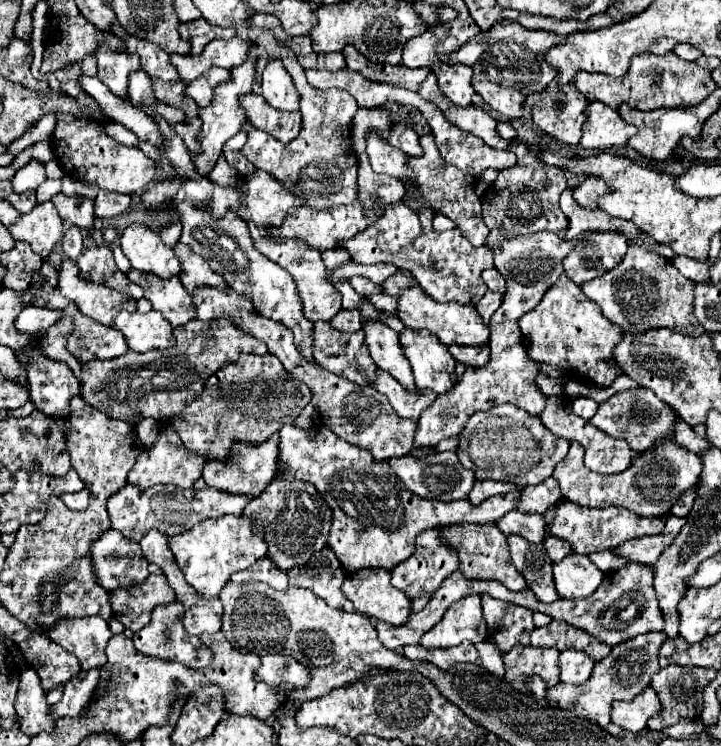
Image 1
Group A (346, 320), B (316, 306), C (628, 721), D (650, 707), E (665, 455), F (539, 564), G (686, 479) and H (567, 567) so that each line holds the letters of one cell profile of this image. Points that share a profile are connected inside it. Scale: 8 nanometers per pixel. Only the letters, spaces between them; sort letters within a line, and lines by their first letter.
A
B
C D
E G
F
H

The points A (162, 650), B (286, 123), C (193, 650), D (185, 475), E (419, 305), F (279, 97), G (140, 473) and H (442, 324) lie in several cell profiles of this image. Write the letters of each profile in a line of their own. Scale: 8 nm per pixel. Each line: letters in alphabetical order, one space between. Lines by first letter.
A C
B
D G
E H
F

